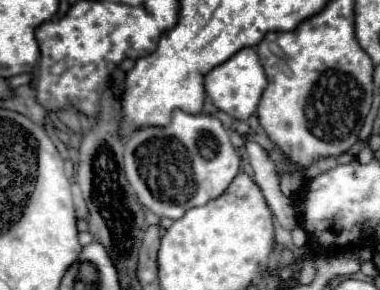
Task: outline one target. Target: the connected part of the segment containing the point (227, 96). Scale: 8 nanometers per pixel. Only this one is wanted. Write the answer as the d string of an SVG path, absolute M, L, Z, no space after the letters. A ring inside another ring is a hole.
M252 47L240 49L226 63L214 67L206 75L206 93L212 99L212 103L220 111L228 113L234 119L242 119L242 121L246 121L250 115L256 113L258 101L260 101L264 89L266 89L266 75L264 75L264 69L262 69L262 65L258 61L258 55L256 55L256 51Z

